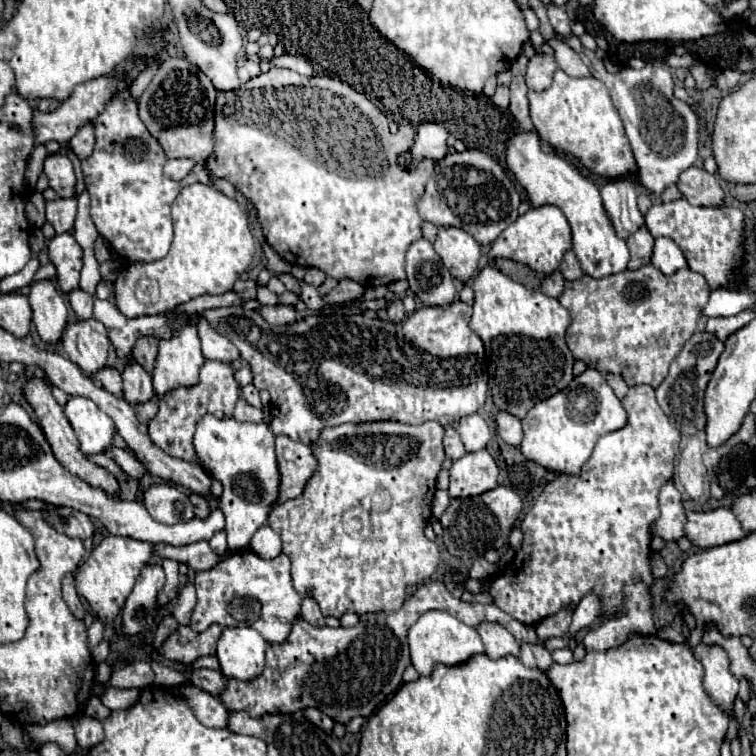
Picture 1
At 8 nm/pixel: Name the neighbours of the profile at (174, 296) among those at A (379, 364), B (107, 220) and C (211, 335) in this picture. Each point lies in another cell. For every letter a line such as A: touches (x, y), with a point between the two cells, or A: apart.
A: touches (136, 316)
B: touches (170, 242)
C: apart

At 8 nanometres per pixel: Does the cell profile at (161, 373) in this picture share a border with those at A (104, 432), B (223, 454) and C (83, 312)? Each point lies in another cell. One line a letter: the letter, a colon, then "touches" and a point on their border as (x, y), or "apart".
A: apart
B: apart
C: apart

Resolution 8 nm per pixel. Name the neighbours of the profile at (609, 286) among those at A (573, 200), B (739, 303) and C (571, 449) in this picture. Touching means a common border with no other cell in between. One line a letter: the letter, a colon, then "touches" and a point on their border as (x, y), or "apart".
A: touches (605, 275)
B: touches (705, 305)
C: touches (597, 370)

